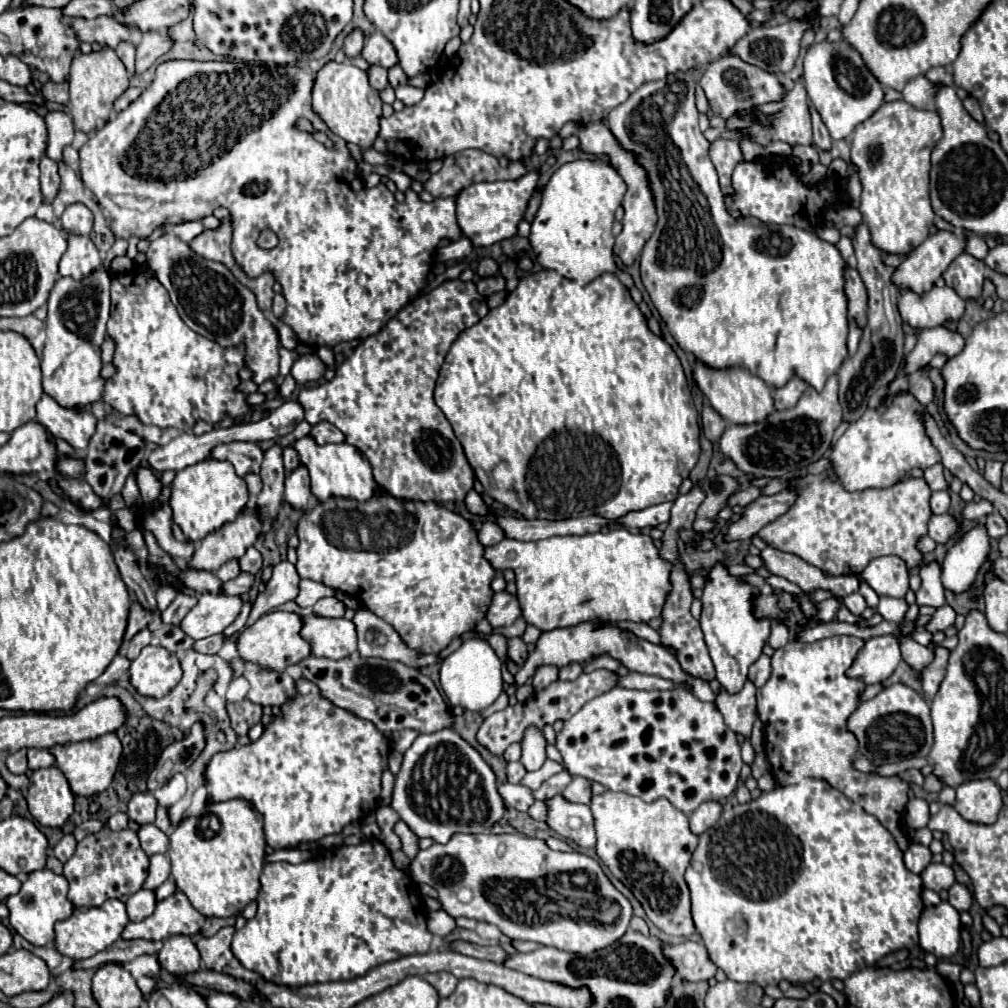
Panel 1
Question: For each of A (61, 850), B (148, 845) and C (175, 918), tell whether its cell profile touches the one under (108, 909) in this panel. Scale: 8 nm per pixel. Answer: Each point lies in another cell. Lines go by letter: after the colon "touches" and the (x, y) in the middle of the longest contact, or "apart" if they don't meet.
A: apart
B: apart
C: touches (123, 929)

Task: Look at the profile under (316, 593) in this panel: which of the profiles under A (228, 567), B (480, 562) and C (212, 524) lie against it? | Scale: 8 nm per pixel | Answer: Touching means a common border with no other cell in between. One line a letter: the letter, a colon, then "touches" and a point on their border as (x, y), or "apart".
A: apart
B: touches (318, 581)
C: apart

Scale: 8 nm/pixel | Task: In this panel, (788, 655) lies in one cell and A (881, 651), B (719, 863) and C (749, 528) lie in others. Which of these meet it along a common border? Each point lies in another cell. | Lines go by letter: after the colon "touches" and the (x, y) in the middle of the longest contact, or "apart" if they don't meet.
A: touches (850, 665)
B: touches (851, 801)
C: apart

